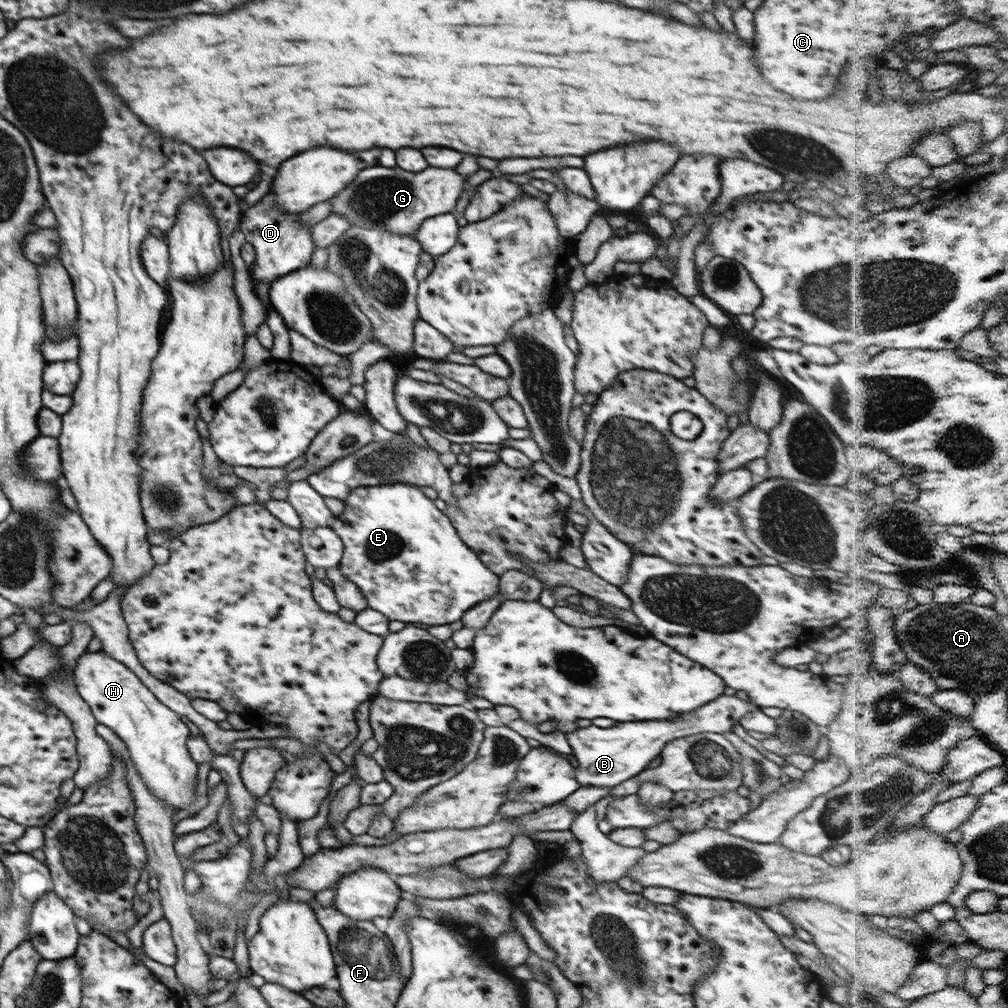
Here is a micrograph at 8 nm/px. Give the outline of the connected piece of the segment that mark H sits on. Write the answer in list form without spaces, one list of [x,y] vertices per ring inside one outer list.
[[[102,650],[92,653],[85,651],[78,659],[73,675],[78,694],[88,703],[96,722],[111,728],[126,743],[130,759],[149,791],[175,810],[190,808],[196,800],[194,788],[198,778],[198,765],[192,760],[187,747],[190,728],[180,719],[180,715],[158,701],[127,666],[110,658]]]

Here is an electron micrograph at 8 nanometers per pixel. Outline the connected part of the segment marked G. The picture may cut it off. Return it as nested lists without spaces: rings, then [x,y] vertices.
[[[374,166],[374,168],[360,170],[358,178],[354,178],[354,182],[350,182],[350,186],[346,186],[335,197],[330,198],[331,213],[341,214],[351,226],[369,226],[389,230],[392,234],[411,236],[417,232],[427,218],[454,211],[464,182],[466,182],[466,178],[460,176],[456,170],[426,168],[424,172],[406,172],[402,168]]]

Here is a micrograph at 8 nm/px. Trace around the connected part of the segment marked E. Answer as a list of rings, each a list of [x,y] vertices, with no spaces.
[[[396,483],[359,487],[344,501],[344,511],[330,526],[342,540],[343,556],[338,568],[348,580],[361,588],[369,607],[390,621],[406,624],[450,625],[462,619],[464,612],[499,592],[499,576],[478,559],[462,542],[452,522],[412,484]]]

